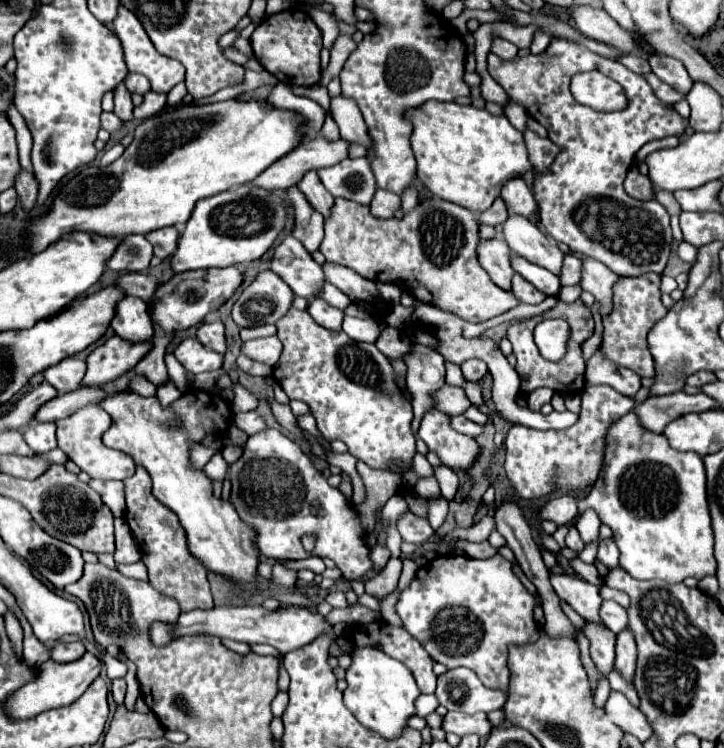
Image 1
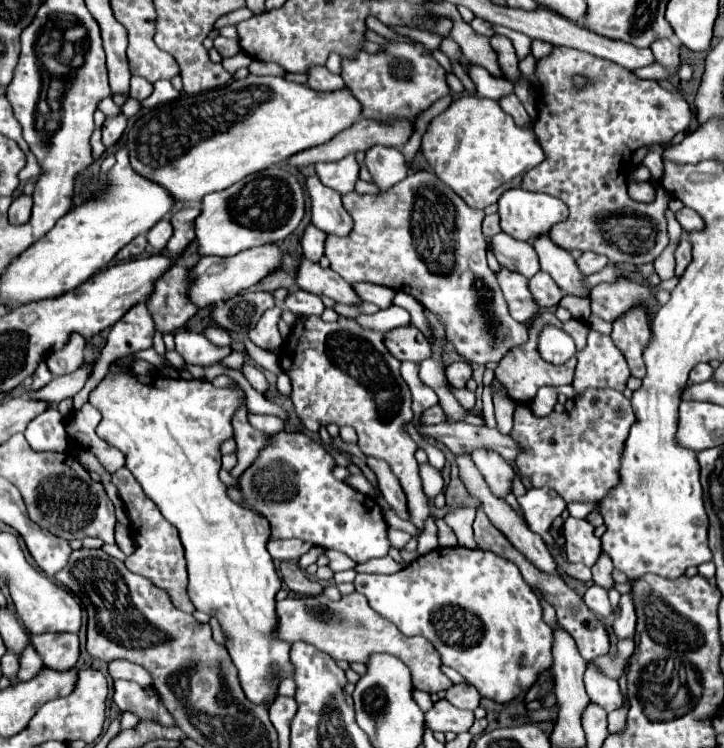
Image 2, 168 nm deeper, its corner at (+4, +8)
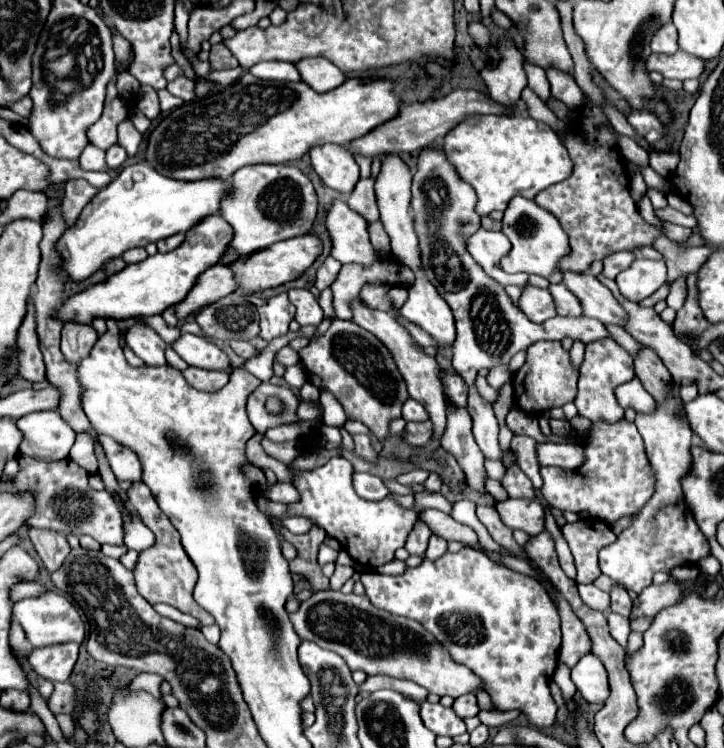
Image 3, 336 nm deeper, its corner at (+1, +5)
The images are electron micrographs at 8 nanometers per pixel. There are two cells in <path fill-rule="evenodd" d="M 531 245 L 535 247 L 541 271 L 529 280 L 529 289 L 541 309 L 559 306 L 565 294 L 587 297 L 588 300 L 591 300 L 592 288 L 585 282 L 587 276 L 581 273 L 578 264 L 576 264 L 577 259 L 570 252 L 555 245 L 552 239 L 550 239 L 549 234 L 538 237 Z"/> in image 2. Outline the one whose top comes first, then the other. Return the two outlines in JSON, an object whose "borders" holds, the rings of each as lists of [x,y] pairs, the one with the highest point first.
{"borders":[[[[549,234],[532,242],[539,259],[540,270],[545,271],[562,288],[562,292],[591,300],[591,286],[586,284],[586,275],[581,273],[577,259],[570,252],[555,245]]],[[[542,270],[529,280],[529,289],[541,309],[559,306],[561,299],[565,296],[562,288]]]]}

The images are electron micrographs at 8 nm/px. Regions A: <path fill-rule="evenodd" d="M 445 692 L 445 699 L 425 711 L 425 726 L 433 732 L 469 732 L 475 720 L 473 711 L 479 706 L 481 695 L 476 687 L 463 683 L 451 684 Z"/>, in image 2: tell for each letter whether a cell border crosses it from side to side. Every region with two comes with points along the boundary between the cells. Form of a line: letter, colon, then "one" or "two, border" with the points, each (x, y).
A: two, border (445, 699), (458, 708), (472, 711)

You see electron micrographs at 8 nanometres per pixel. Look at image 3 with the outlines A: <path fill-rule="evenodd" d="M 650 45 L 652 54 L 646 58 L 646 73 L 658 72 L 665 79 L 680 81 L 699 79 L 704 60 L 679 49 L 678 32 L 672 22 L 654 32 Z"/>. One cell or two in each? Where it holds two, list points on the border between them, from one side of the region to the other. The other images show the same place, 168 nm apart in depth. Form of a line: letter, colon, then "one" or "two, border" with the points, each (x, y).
A: two, border (680, 49), (671, 55), (658, 52), (652, 53)

